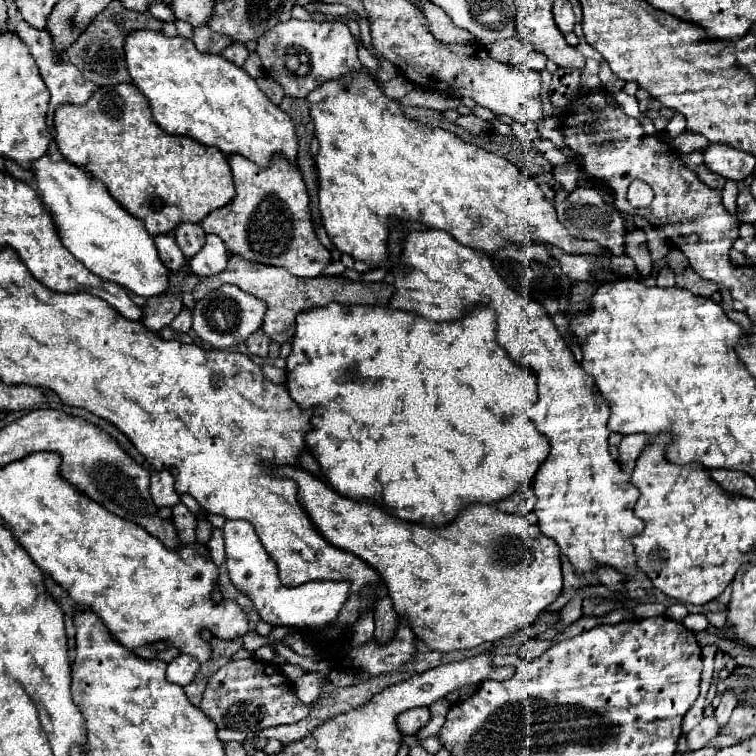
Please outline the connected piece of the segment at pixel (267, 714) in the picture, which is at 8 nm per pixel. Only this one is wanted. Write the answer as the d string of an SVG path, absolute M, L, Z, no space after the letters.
M248 657L226 663L208 679L204 697L200 701L200 709L210 721L216 723L218 737L224 743L242 743L254 739L266 727L292 725L306 719L312 711L312 705L306 705L298 699L294 685L286 679L278 665L258 661L256 657Z

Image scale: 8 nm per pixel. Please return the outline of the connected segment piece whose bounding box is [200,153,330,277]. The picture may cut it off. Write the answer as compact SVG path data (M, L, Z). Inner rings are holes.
M274 153L268 169L256 165L254 161L242 157L242 155L226 155L232 175L234 175L234 185L236 185L236 195L234 199L212 211L200 225L206 233L214 233L218 235L226 249L230 253L236 253L248 261L254 263L264 263L264 265L276 265L276 267L284 267L288 273L294 273L298 277L318 277L322 275L326 263L330 261L330 251L318 241L314 229L312 229L312 217L310 217L310 199L308 199L308 191L306 191L306 183L302 177L302 171L298 165L292 165L282 153Z

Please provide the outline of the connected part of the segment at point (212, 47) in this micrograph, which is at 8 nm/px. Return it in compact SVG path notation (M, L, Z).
M206 25L192 27L192 41L198 51L206 51L206 53L220 53L228 43L234 43L234 41L230 41L230 37L210 33L210 29Z

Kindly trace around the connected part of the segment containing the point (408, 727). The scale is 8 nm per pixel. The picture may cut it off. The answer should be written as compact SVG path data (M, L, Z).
M414 707L398 717L398 729L402 735L414 735L428 721L430 721L430 709L428 707Z

